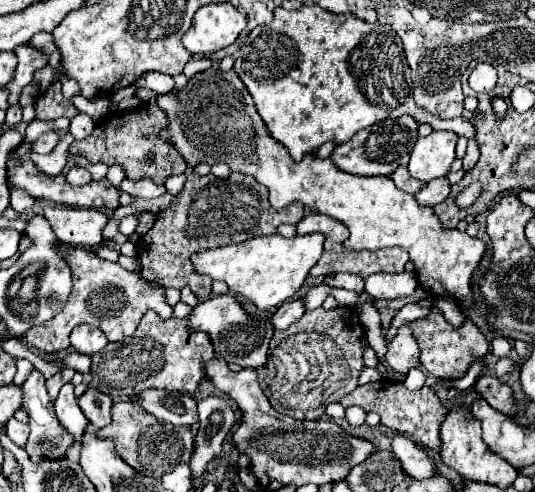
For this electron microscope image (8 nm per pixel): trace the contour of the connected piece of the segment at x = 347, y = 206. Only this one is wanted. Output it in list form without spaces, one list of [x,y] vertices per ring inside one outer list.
[[[214,64],[210,70],[190,78],[180,94],[158,96],[158,106],[166,110],[170,120],[162,138],[172,142],[190,166],[200,162],[210,166],[226,162],[232,172],[254,176],[264,184],[270,192],[270,204],[276,210],[298,200],[314,212],[340,220],[350,230],[346,240],[348,250],[400,246],[410,254],[416,280],[428,294],[436,298],[452,298],[462,310],[474,306],[472,276],[486,252],[484,240],[468,236],[456,228],[444,228],[430,206],[422,206],[412,194],[398,190],[390,176],[362,178],[346,174],[338,170],[330,158],[316,160],[312,154],[296,164],[286,146],[270,138],[254,100],[234,70],[222,72],[218,64]]]

